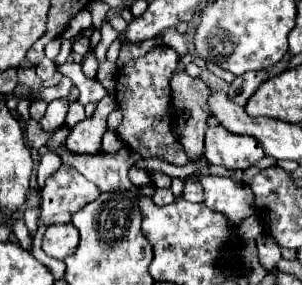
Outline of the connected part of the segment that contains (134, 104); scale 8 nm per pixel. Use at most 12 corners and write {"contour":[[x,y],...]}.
{"contour":[[176,50],[128,62],[116,134],[142,158],[188,162],[172,134]]}

